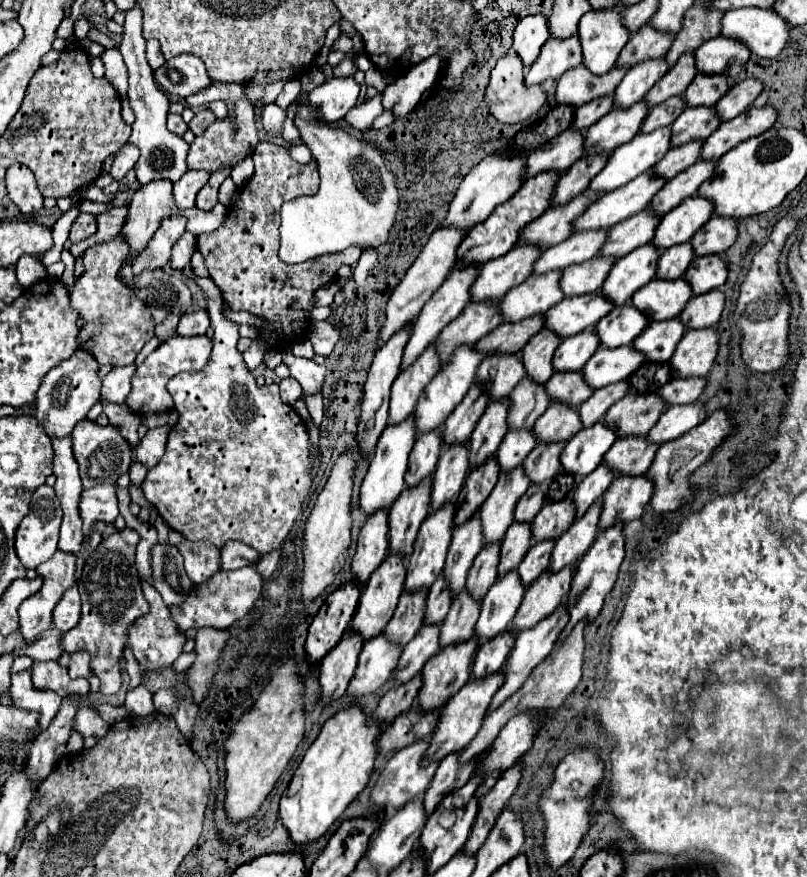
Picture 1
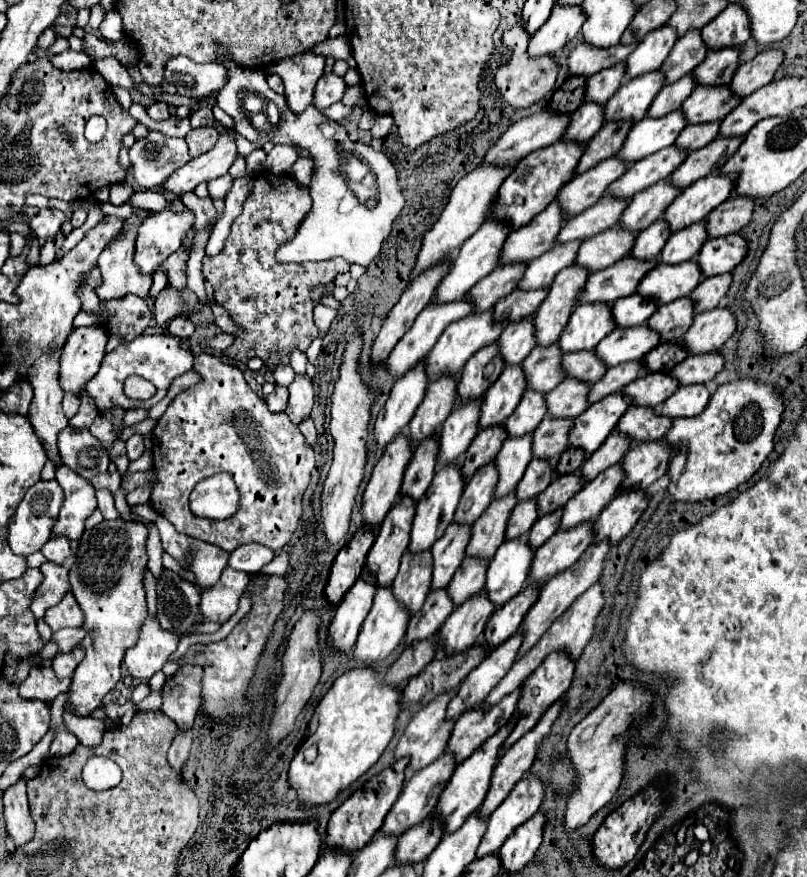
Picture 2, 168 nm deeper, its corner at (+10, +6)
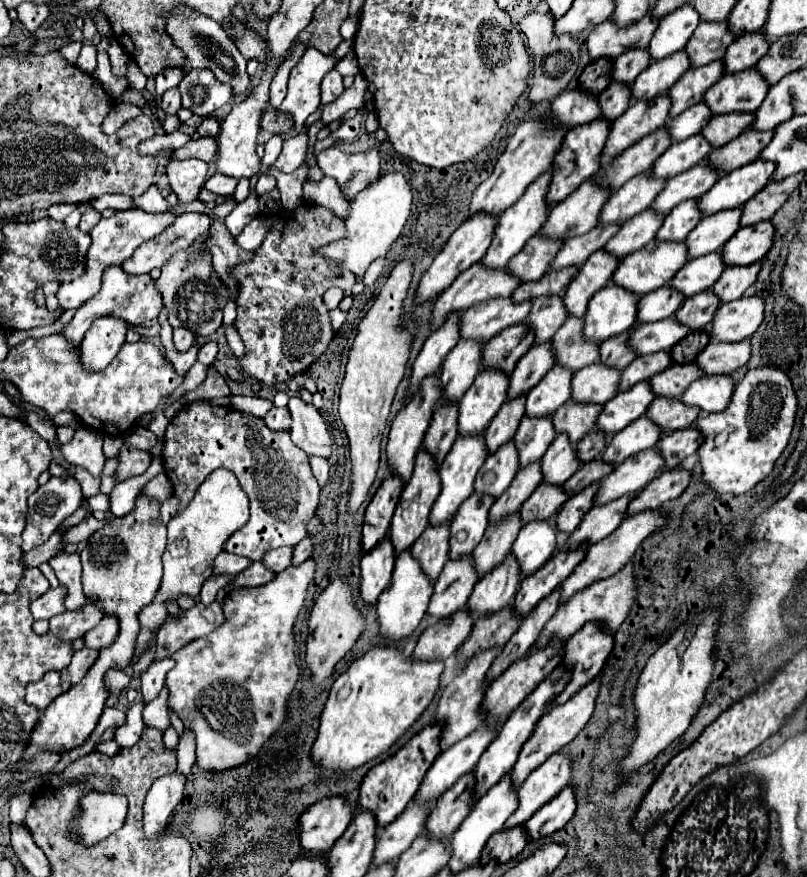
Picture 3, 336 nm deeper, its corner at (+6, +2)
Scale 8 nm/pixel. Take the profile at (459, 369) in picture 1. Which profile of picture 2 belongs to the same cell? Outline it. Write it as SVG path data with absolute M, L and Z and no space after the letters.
M480 312L480 316L464 316L464 320L452 322L446 332L440 336L438 344L432 348L432 352L426 356L426 372L430 380L440 378L442 372L454 372L456 378L460 378L460 370L468 362L472 354L476 354L480 348L496 342L496 336L504 330L504 324L492 324L492 312Z

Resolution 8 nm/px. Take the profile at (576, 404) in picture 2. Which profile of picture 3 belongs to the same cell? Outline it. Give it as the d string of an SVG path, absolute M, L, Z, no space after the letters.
M604 364L582 368L572 378L570 400L576 404L606 404L612 396L616 396L616 380L620 380L620 372L604 368Z

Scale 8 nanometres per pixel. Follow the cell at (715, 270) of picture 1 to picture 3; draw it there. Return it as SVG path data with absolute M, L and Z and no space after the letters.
M760 222L748 228L740 228L720 250L722 260L726 266L750 266L752 262L760 262L764 258L764 254L770 250L772 246L772 236L774 236L774 228L770 222Z

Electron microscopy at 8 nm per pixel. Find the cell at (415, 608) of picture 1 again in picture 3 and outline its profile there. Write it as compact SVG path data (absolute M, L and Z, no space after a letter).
M426 528L412 544L410 552L420 562L430 584L436 584L444 564L448 562L448 528Z

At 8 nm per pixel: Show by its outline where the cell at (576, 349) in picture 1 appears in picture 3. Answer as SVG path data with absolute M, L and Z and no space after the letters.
M608 284L596 292L584 316L584 340L600 344L632 328L636 322L636 298L638 296L628 296L624 288L616 288L614 284Z

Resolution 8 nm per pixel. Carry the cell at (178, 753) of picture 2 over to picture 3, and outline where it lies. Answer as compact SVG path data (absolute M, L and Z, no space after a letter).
M172 772L162 778L158 778L152 788L148 790L146 802L144 802L144 832L146 836L154 836L162 828L166 828L174 808L182 800L184 790L184 774Z

